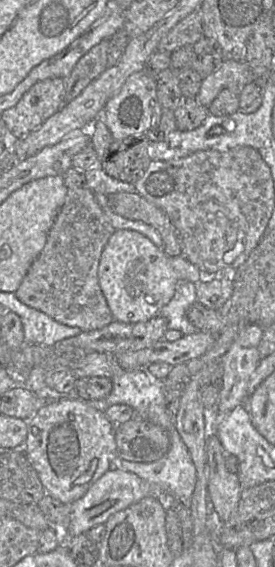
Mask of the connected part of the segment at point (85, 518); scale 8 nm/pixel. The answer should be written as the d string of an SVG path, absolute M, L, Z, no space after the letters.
M110 469L102 475L85 493L83 497L71 504L71 518L67 527L61 531L66 537L73 537L84 534L90 528L105 524L111 515L126 509L146 497L160 499L164 506L166 503L173 503L175 498L156 484L145 481L134 473L122 469Z

